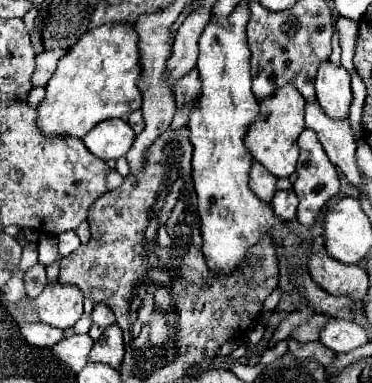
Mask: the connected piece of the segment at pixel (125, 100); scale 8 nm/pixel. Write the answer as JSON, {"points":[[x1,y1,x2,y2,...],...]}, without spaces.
{"points":[[124,23,102,25,84,33,58,61,46,85,46,97,36,107,36,125,44,137,84,137,94,125,112,117,124,117,142,105,138,91,138,37]]}

